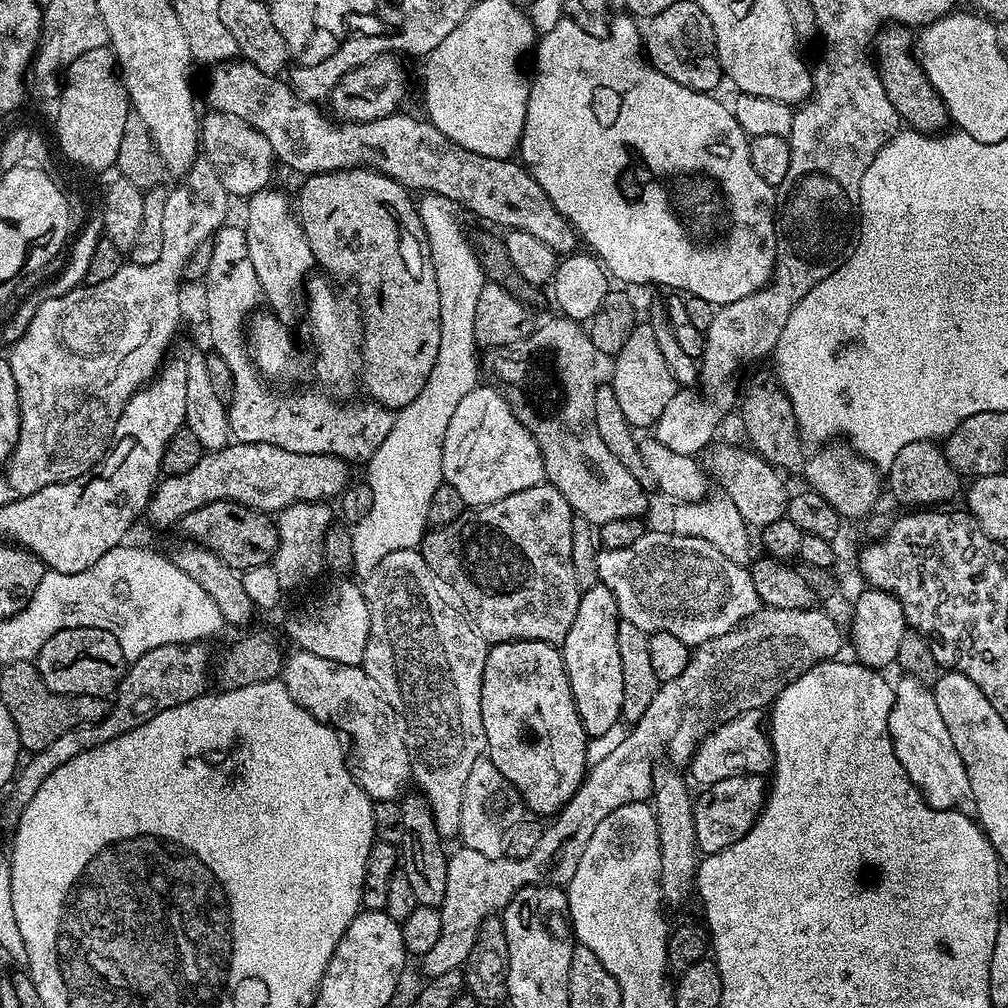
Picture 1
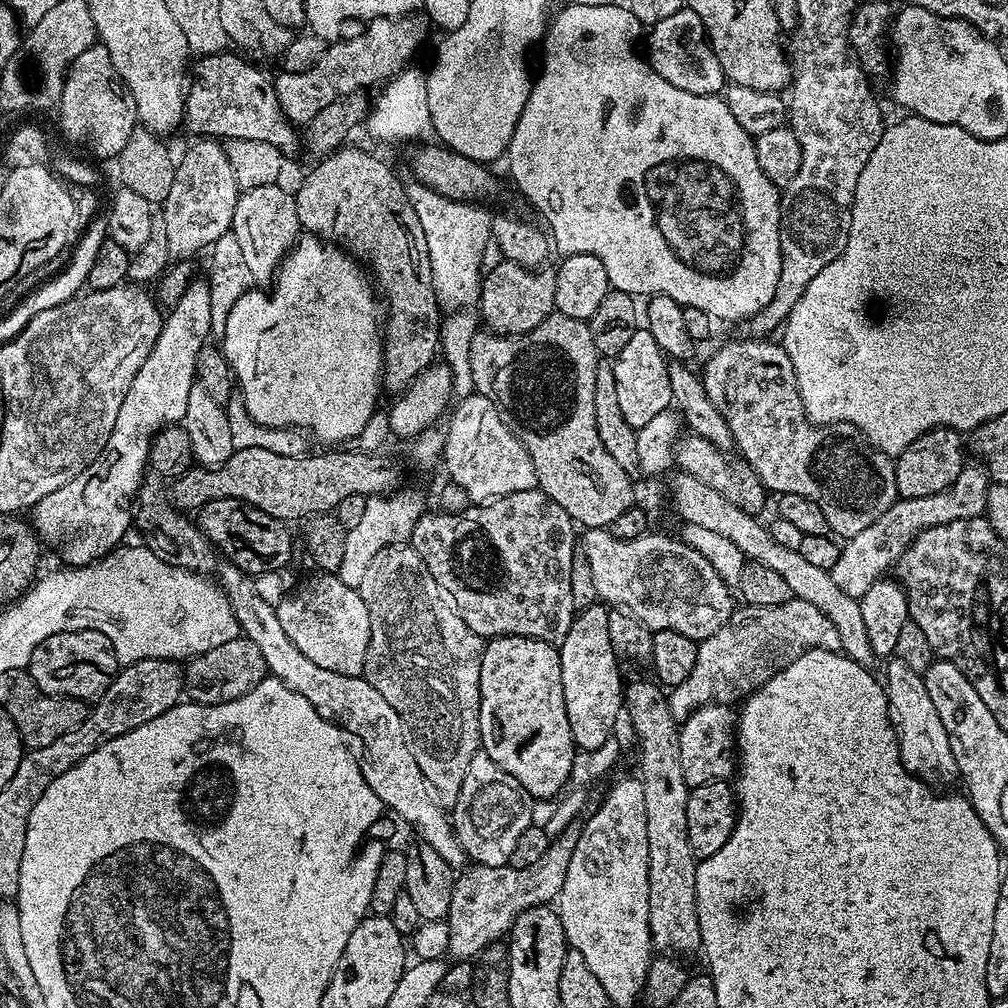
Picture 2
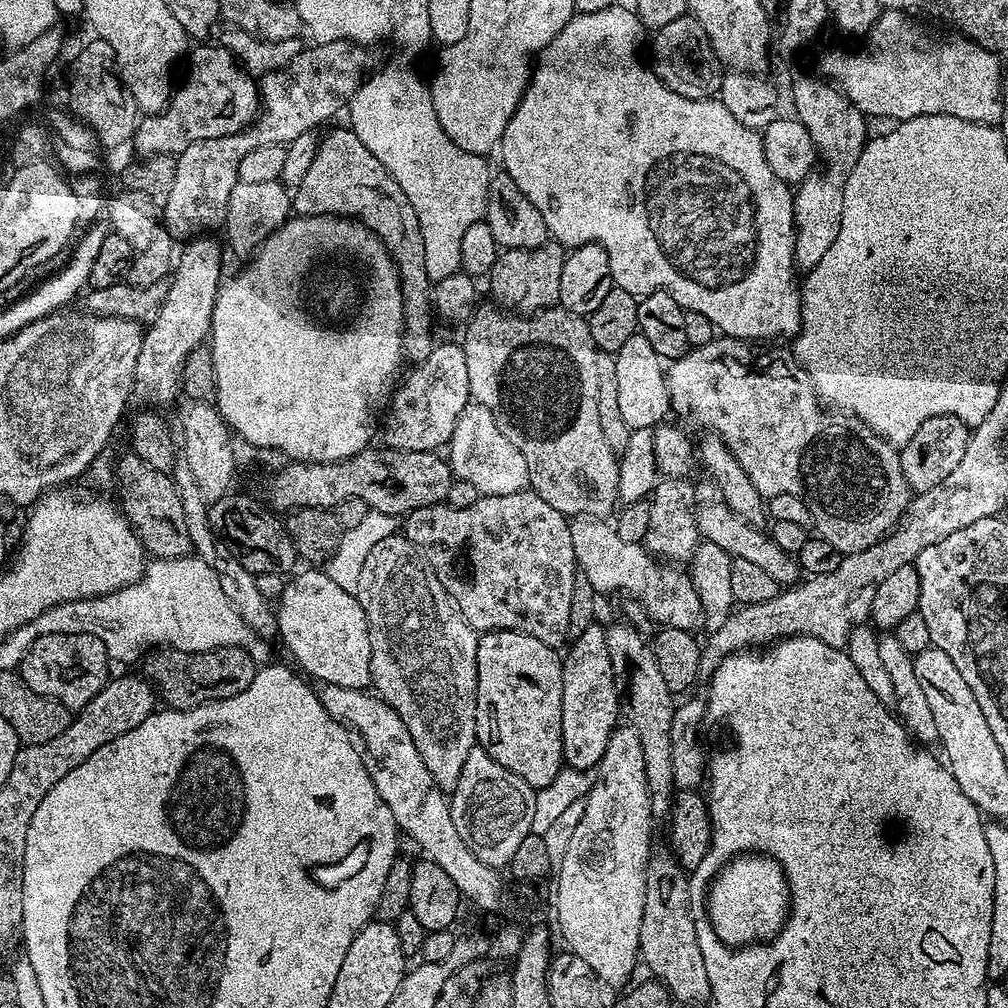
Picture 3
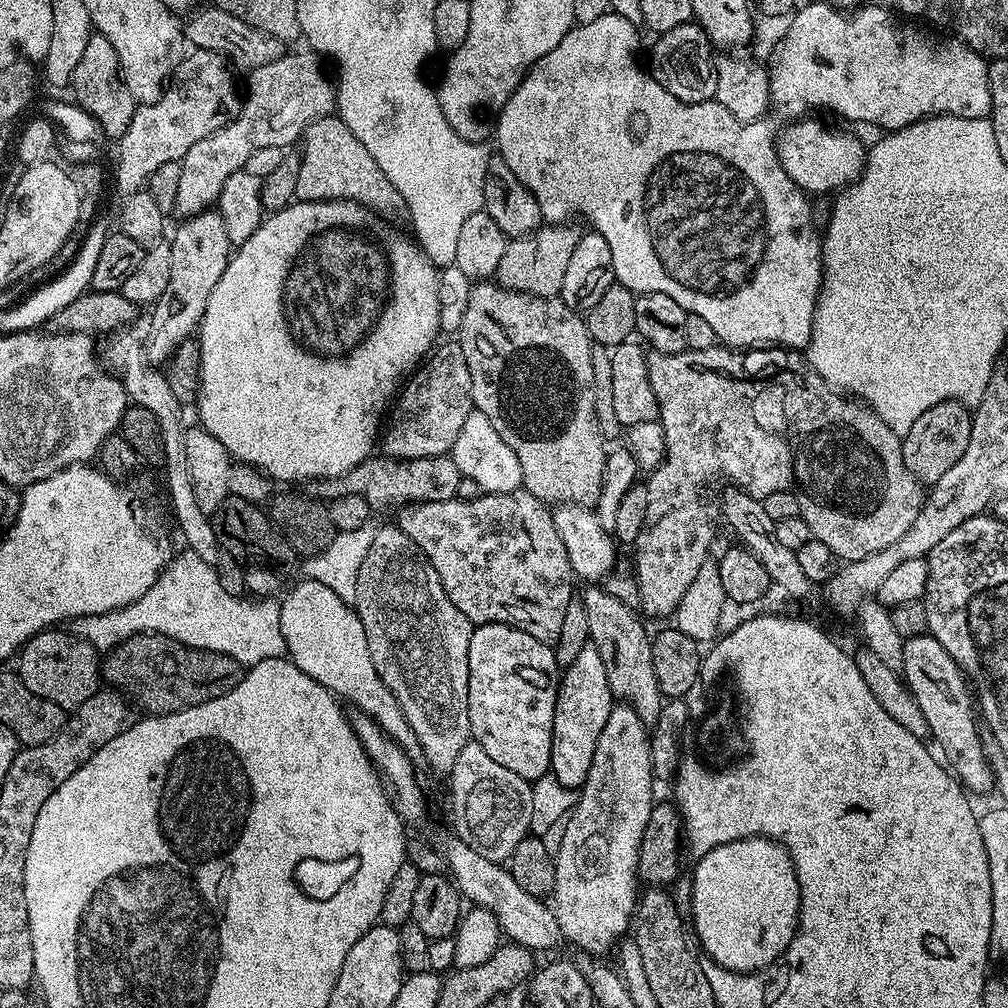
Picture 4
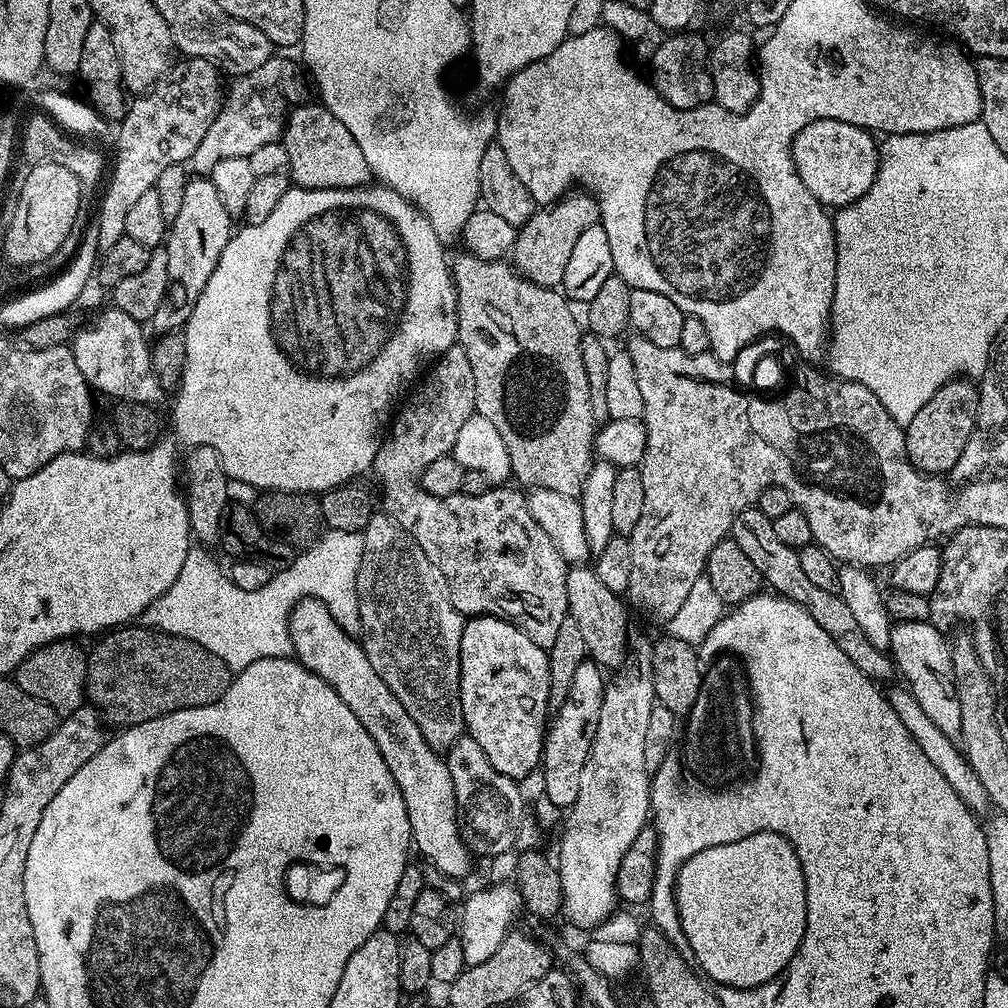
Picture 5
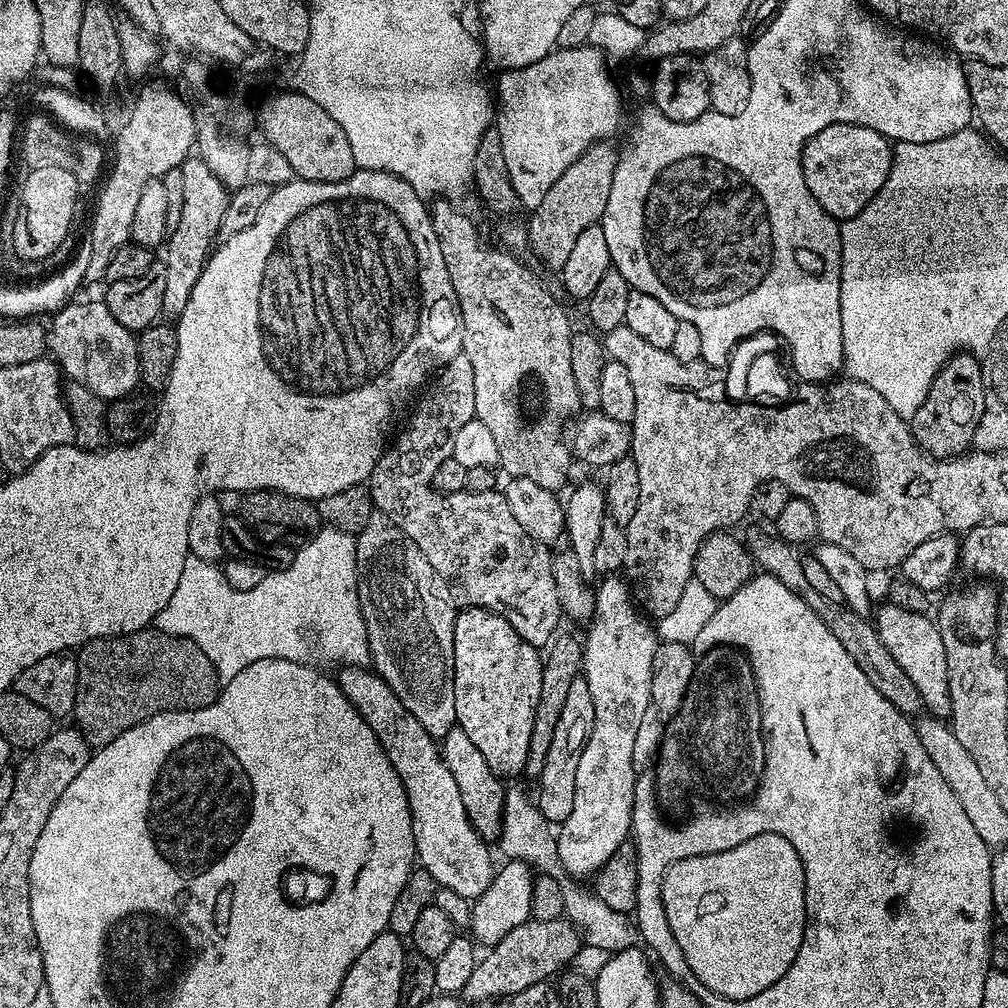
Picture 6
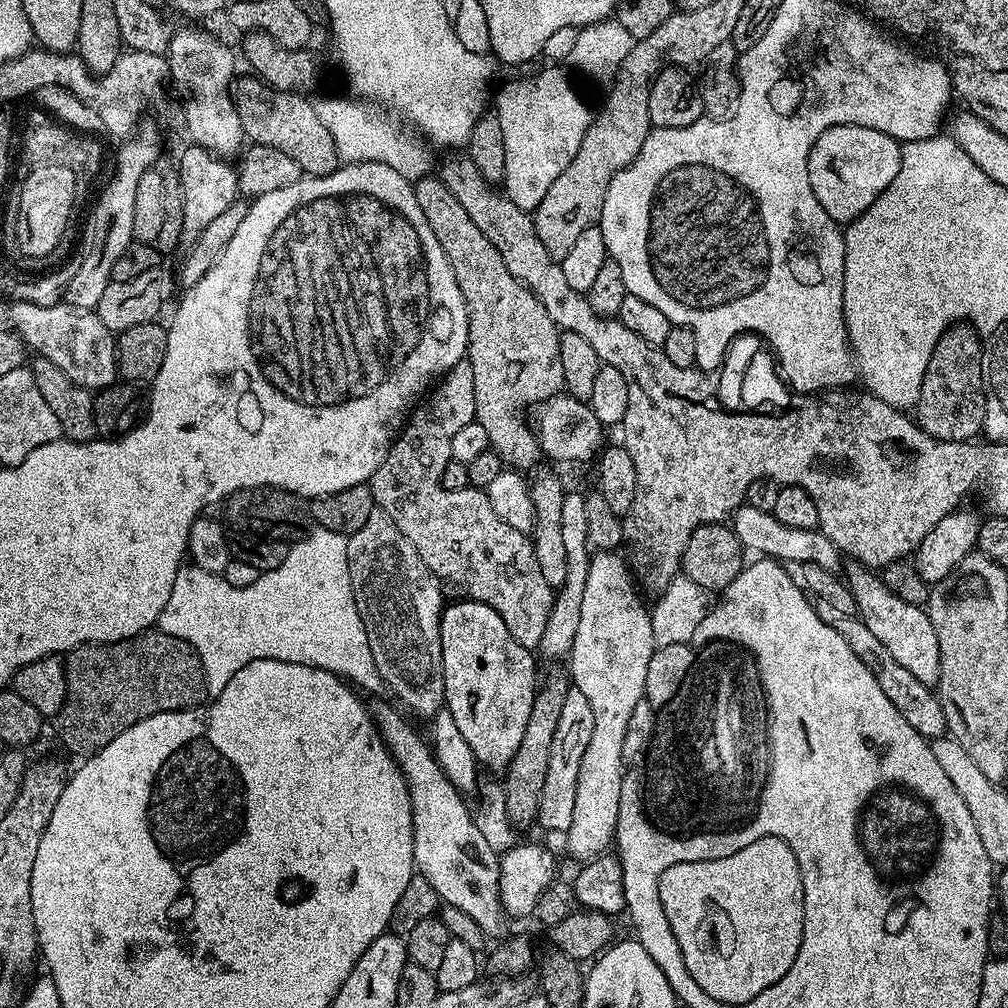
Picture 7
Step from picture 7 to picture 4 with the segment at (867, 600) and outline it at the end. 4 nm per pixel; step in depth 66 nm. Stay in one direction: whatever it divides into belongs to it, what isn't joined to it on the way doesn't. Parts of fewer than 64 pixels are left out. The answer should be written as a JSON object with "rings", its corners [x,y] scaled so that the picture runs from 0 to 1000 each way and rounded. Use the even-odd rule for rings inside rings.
{"rings":[[[920,629],[900,632],[897,636],[895,675],[922,718],[924,733],[933,737],[938,750],[936,753],[942,759],[948,773],[961,787],[983,787],[986,782],[985,770],[976,748],[974,730],[968,727],[970,710],[966,705],[966,690],[961,676],[946,653],[938,649],[935,637]]]}

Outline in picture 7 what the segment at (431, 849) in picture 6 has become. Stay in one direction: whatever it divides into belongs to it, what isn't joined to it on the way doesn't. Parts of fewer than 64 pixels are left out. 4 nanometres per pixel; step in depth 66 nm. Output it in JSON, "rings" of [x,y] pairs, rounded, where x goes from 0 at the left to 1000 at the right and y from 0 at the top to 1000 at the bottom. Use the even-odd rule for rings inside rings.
{"rings":[[[381,696],[373,697],[375,698],[370,697],[367,702],[369,715],[377,725],[377,731],[385,741],[389,755],[397,761],[401,775],[405,778],[407,800],[409,801],[409,818],[411,819],[412,864],[421,869],[423,875],[427,875],[427,879],[431,879],[431,883],[440,897],[461,904],[477,920],[482,930],[489,931],[489,929],[496,928],[499,930],[505,924],[503,921],[506,913],[496,894],[496,849],[490,843],[486,843],[486,838],[482,836],[482,830],[479,829],[478,823],[474,823],[469,803],[466,804],[460,799],[459,793],[461,791],[458,786],[448,779],[446,772],[442,772],[438,760],[433,755],[432,748],[429,747],[426,735],[422,731],[420,734],[413,727],[412,720],[404,714],[406,711],[396,701],[393,703],[388,702],[385,698],[377,698]]]}

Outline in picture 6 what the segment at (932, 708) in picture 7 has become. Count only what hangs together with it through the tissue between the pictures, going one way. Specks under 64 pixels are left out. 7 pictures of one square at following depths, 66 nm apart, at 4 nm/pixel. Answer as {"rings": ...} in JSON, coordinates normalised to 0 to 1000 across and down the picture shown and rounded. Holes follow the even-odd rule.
{"rings":[[[746,528],[740,532],[740,543],[746,549],[749,563],[755,568],[772,573],[776,581],[788,585],[788,589],[795,591],[804,601],[804,605],[808,605],[808,609],[812,609],[812,613],[819,617],[819,625],[823,625],[823,629],[827,629],[827,633],[835,637],[839,649],[843,649],[843,653],[851,657],[851,665],[855,665],[855,669],[863,673],[867,683],[884,699],[900,710],[907,710],[907,707],[916,703],[914,689],[911,688],[907,677],[903,677],[903,669],[899,669],[899,665],[895,665],[895,661],[887,657],[883,645],[875,641],[875,633],[871,633],[868,618],[861,611],[852,611],[850,607],[843,605],[840,599],[823,597],[823,593],[815,593],[815,589],[811,589],[805,583],[804,577],[800,577],[800,569],[796,569],[796,552],[795,549],[790,549],[793,547],[787,541],[766,530],[761,532],[758,528]]]}

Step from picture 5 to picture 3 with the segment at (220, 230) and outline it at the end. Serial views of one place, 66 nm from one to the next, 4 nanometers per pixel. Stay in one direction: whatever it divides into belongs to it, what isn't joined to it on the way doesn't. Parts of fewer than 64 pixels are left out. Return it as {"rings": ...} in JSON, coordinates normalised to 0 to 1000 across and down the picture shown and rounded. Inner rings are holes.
{"rings":[[[202,232],[190,236],[178,247],[177,257],[170,271],[169,292],[161,300],[161,308],[143,325],[141,347],[137,347],[135,360],[134,392],[148,397],[148,402],[167,401],[181,389],[179,372],[188,347],[192,347],[207,336],[210,328],[210,313],[214,294],[220,285],[221,256],[218,242]]]}

